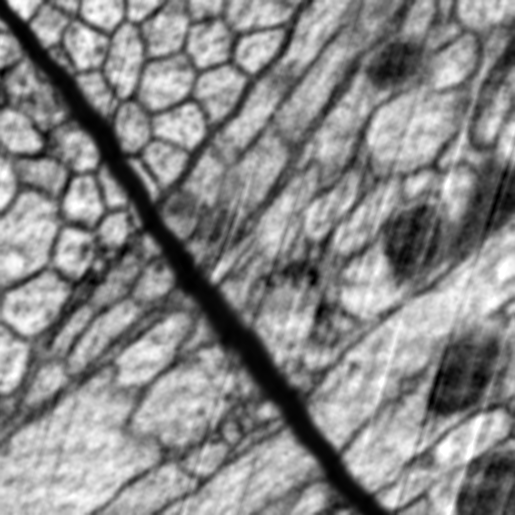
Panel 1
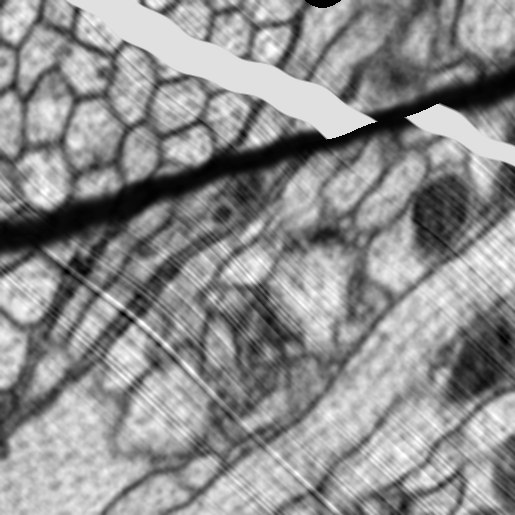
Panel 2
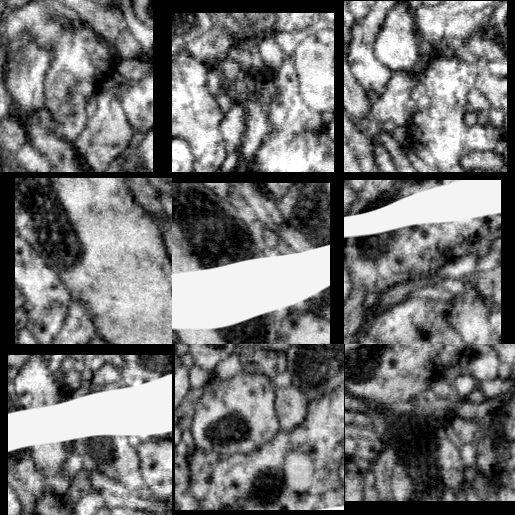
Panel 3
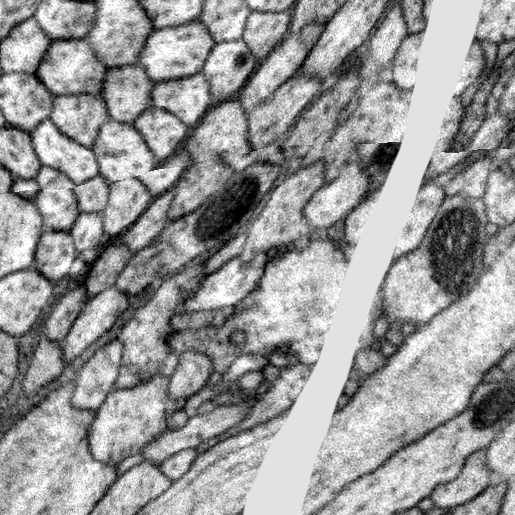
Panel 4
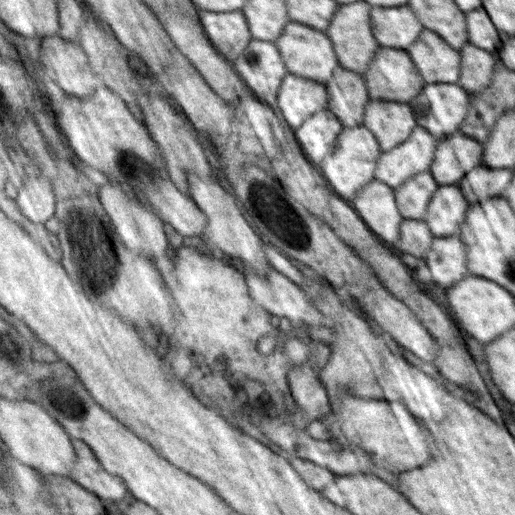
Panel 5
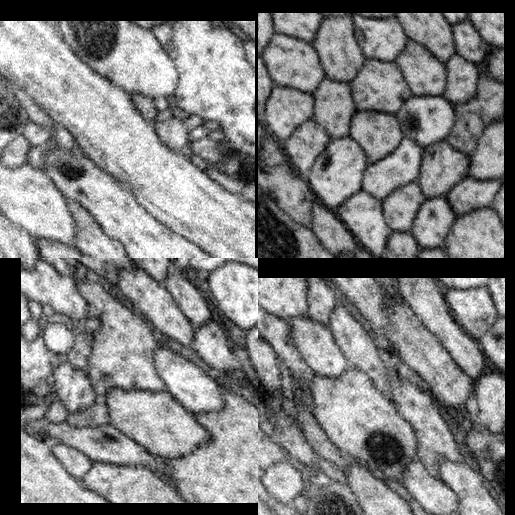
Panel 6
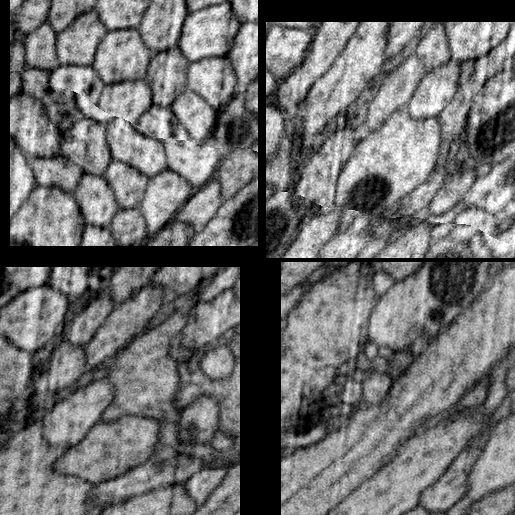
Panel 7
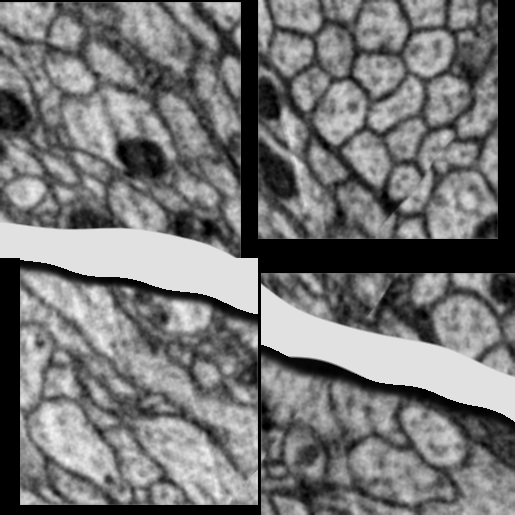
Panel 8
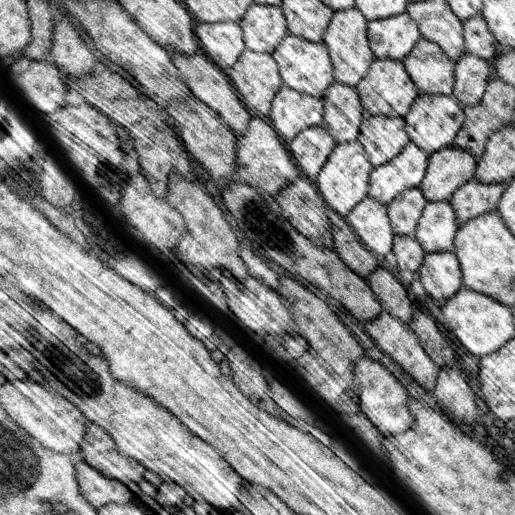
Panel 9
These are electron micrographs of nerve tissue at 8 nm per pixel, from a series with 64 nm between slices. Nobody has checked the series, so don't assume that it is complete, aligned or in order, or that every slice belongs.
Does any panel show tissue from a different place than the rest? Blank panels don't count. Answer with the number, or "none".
3

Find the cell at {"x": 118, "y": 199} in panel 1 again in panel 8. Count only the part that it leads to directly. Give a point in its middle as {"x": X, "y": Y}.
{"x": 403, "y": 139}

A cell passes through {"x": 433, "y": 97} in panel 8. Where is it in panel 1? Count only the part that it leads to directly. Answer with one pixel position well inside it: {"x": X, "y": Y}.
{"x": 75, "y": 144}

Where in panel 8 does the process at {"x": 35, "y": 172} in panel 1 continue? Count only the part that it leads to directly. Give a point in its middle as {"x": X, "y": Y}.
{"x": 453, "y": 154}

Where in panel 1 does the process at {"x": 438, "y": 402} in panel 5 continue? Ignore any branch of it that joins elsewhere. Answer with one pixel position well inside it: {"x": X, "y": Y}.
{"x": 142, "y": 361}

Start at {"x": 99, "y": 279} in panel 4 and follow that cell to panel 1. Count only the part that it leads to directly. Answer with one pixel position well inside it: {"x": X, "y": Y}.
{"x": 116, "y": 282}

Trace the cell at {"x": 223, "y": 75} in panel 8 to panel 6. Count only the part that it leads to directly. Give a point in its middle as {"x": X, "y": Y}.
{"x": 498, "y": 404}

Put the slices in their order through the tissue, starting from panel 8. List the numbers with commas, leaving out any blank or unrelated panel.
8, 7, 6, 5, 4, 9, 2, 1

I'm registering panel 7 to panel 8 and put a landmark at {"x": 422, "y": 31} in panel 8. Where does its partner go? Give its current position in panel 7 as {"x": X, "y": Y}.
{"x": 85, "y": 65}

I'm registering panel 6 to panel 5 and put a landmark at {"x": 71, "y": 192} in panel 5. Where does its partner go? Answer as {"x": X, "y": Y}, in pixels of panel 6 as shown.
{"x": 318, "y": 470}

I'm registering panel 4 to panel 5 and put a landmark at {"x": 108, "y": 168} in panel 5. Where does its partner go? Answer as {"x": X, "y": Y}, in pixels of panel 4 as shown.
{"x": 434, "y": 171}

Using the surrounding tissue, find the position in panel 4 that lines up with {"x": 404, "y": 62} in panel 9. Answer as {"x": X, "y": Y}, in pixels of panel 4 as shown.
{"x": 47, "y": 43}

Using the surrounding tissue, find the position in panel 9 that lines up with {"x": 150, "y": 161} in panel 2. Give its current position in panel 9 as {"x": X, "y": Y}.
{"x": 335, "y": 124}

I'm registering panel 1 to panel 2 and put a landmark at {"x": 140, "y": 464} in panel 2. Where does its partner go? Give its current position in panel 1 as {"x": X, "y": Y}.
{"x": 148, "y": 454}

